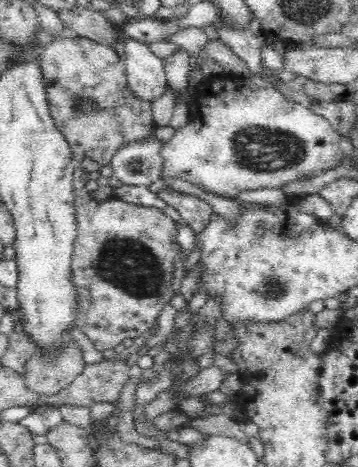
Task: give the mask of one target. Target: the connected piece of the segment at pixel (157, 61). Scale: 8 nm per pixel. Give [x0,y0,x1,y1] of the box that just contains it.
[124,39,167,101]

